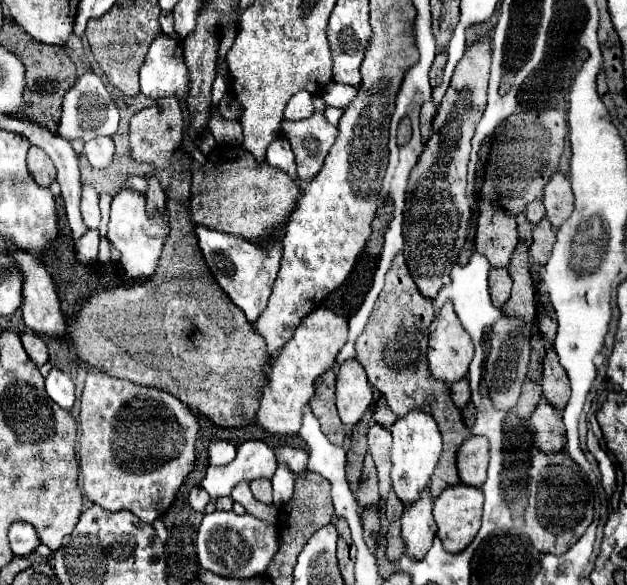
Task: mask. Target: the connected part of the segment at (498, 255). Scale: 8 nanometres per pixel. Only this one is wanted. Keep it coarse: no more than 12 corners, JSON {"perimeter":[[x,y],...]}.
{"perimeter":[[485,200],[475,246],[505,268],[517,246],[517,222]]}

